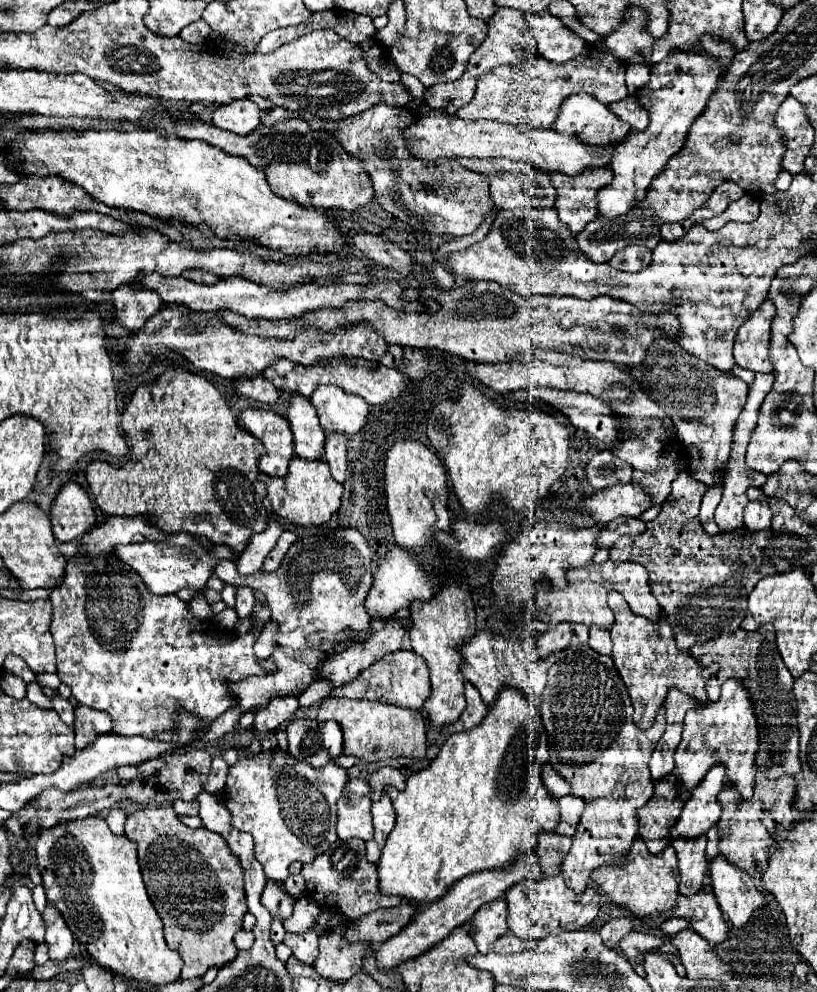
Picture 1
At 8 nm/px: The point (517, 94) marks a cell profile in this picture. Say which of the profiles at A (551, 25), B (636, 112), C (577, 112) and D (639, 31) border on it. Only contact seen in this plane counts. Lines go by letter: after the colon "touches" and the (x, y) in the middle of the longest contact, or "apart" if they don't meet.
A: touches (565, 61)
B: touches (618, 101)
C: touches (576, 93)
D: touches (617, 57)

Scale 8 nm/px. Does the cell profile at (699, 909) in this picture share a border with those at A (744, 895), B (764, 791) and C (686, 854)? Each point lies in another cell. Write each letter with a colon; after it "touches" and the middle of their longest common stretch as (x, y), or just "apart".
A: touches (720, 908)
B: apart
C: touches (690, 895)

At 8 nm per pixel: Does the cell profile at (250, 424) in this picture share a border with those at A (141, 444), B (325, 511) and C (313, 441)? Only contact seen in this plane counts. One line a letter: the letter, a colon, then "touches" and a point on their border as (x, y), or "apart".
A: touches (254, 437)
B: touches (279, 477)
C: touches (292, 435)

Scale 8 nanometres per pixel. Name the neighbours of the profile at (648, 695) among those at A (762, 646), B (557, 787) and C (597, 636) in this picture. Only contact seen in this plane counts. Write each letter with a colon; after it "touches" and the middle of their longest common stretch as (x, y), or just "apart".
A: touches (704, 666)
B: apart
C: touches (611, 642)

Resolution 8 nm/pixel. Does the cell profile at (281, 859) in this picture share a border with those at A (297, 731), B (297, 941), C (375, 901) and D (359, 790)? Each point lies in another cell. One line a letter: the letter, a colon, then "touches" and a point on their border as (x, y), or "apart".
A: touches (306, 762)
B: apart
C: touches (321, 853)
D: touches (336, 809)

